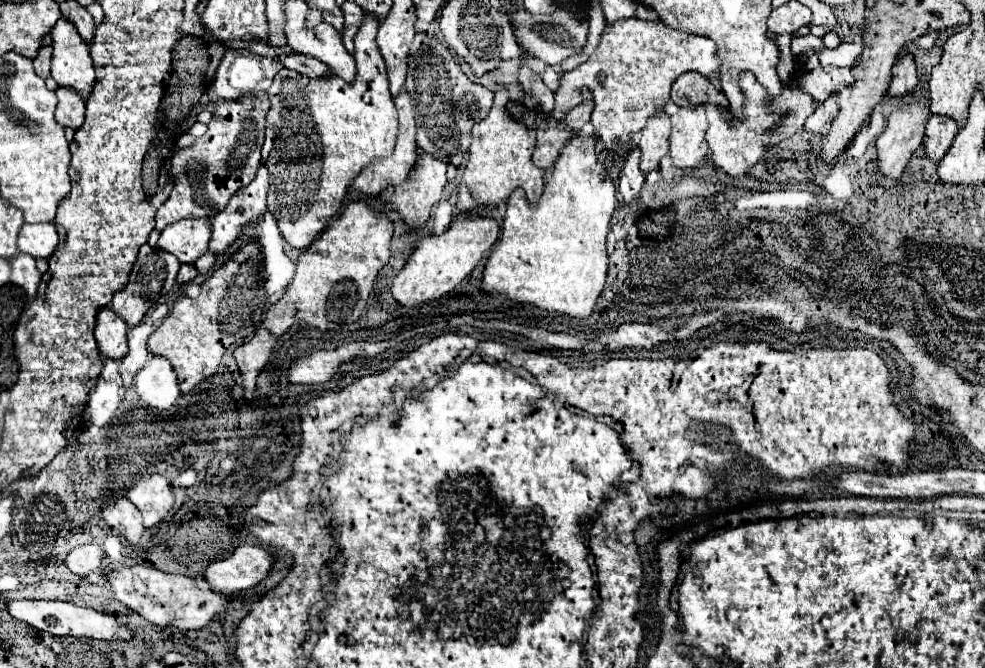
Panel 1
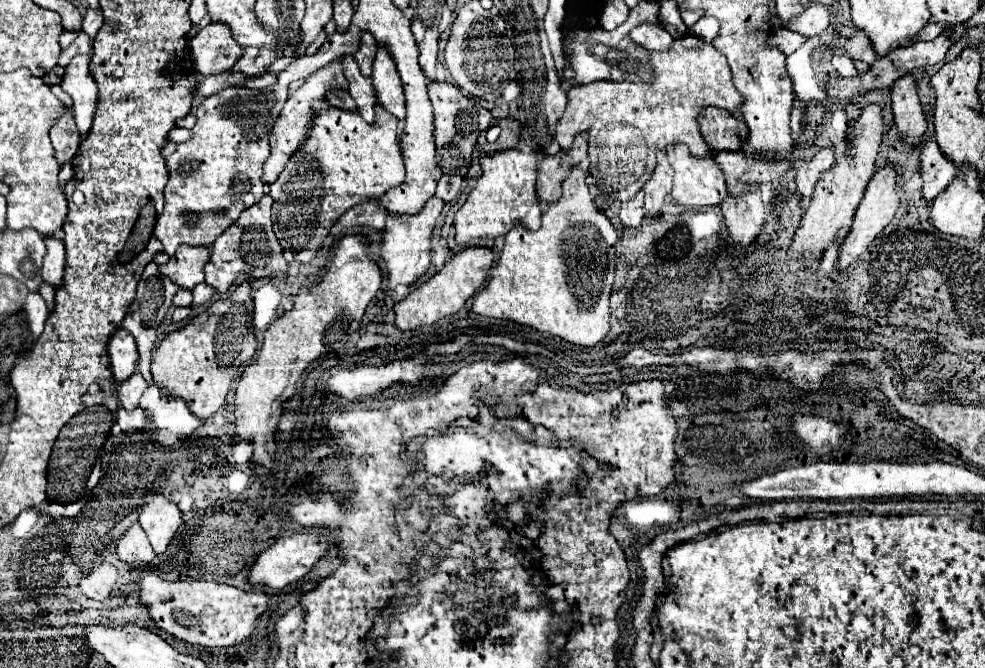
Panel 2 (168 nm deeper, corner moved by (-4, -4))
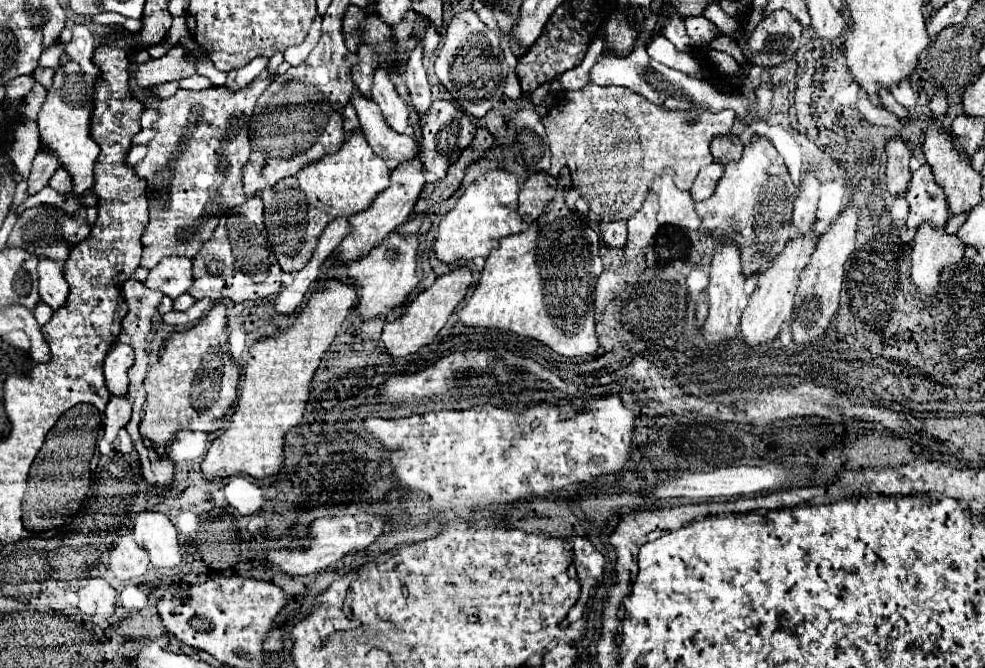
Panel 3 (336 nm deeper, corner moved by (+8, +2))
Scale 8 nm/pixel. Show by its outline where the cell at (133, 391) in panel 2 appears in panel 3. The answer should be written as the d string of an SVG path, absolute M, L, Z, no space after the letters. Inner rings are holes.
M110 398L106 406L106 420L104 420L104 438L108 442L114 442L118 436L118 430L124 428L130 422L132 416L132 404L128 398Z

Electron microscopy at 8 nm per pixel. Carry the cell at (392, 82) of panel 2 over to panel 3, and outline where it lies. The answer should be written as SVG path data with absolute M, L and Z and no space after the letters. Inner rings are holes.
M376 70L374 74L374 88L372 88L372 100L380 106L386 124L398 132L404 134L408 130L408 106L404 100L400 100L400 94L396 92L390 78L386 78L386 70Z

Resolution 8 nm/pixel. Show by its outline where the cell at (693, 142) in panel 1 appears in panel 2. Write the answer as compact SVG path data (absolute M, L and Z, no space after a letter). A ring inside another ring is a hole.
M676 144L670 154L670 162L674 166L674 186L672 186L672 200L684 206L686 212L696 212L700 206L716 206L722 204L726 196L726 180L722 180L722 168L718 168L716 152L714 156L706 156L702 160L696 160L696 156L690 156L686 144Z

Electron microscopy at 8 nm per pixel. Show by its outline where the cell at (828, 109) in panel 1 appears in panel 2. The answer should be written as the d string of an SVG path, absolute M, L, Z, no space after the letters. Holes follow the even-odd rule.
M834 146L822 148L814 158L802 164L802 168L796 174L796 192L804 198L812 196L812 190L820 178L820 174L834 164Z

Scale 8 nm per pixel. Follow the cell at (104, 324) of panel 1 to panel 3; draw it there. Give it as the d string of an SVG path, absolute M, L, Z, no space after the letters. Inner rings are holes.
M116 342L104 360L106 388L112 396L126 398L128 394L128 370L134 366L134 350L128 344Z

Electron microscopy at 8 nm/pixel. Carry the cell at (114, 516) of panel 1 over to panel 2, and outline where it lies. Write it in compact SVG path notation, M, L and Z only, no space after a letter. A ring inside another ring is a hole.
M134 522L120 538L118 556L122 562L128 564L148 564L156 556L154 550L150 548L146 532L142 532L142 526L138 522Z

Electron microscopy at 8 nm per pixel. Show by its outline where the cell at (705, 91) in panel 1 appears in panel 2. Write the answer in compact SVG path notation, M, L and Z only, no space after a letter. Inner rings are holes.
M702 108L700 116L700 128L706 144L714 150L740 150L742 142L748 136L746 124L730 116L730 112L722 112L722 108Z

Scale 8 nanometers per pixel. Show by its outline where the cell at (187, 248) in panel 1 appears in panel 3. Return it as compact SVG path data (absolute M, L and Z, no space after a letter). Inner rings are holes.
M172 256L164 258L156 268L150 270L146 286L176 300L188 290L192 280L192 260Z

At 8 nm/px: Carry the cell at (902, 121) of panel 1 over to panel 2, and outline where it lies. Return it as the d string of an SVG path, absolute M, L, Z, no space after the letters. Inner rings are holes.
M892 164L884 166L884 168L878 168L872 176L872 180L868 182L866 186L866 194L860 202L860 206L856 208L856 216L854 216L854 224L852 224L852 230L842 246L842 254L838 258L838 266L840 268L846 268L848 264L852 264L866 248L868 244L890 224L890 220L894 218L896 210L900 208L900 196L898 196L898 172Z

